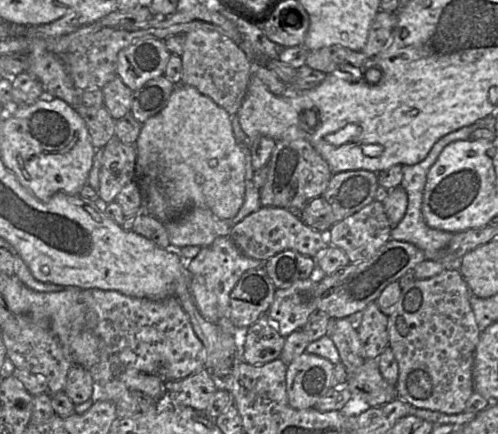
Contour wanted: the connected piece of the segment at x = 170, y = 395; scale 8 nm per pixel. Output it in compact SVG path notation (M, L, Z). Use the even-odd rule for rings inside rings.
M203 368L184 379L166 381L165 395L159 402L161 407L188 406L205 411L216 391L214 381Z

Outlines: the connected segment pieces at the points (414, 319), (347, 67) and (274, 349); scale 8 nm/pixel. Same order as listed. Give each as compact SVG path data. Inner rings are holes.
M444 270L442 273L429 279L415 279L401 289L398 301L393 306L392 313L388 315L387 323L388 347L392 350L398 364L398 379L395 386L397 398L400 398L412 407L419 409L438 411L449 415L464 412L465 404L474 391L472 382L472 365L475 348L481 334L475 320L475 315L469 303L470 294L470 290L459 270Z
M333 45L309 51L305 65L341 79L359 81L363 72L375 67L376 63L373 57L368 57L362 51Z
M264 314L243 331L242 359L253 366L269 363L279 358L284 341L276 325Z

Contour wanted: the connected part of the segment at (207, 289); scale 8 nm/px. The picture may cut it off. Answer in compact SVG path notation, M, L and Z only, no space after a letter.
M229 236L216 238L209 246L201 247L197 256L186 260L185 267L191 275L190 290L201 316L210 323L216 324L222 318L230 317L230 293L242 274L250 268L263 268L264 261L244 256Z

